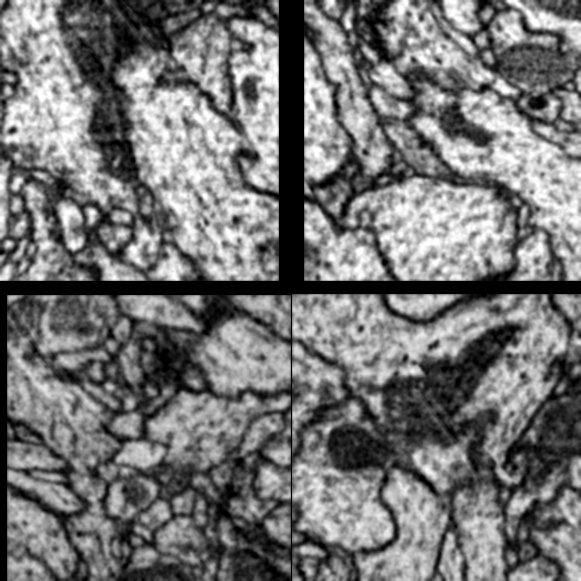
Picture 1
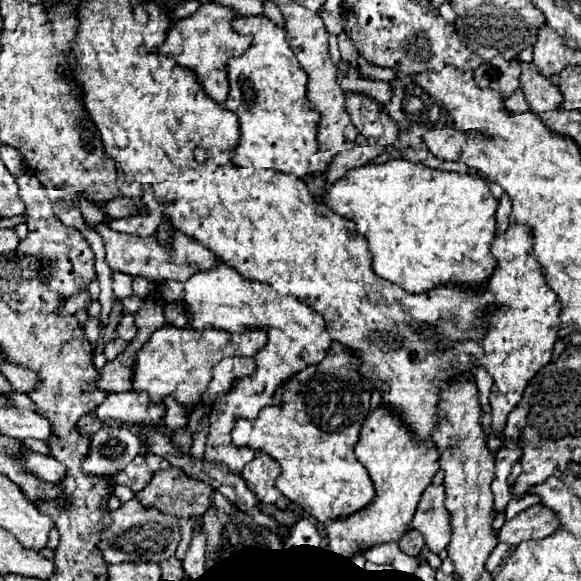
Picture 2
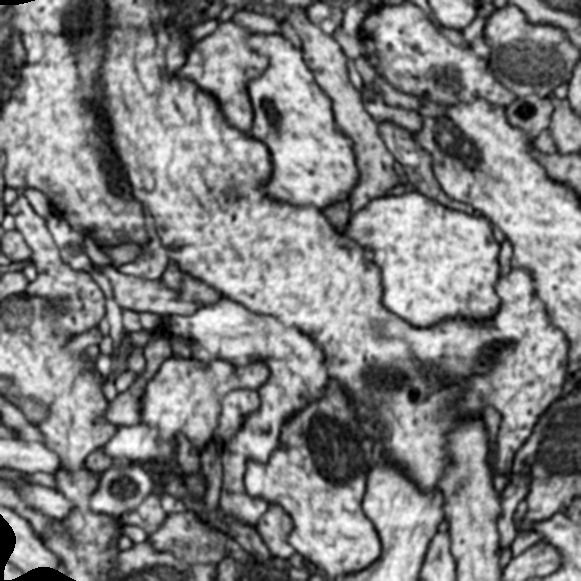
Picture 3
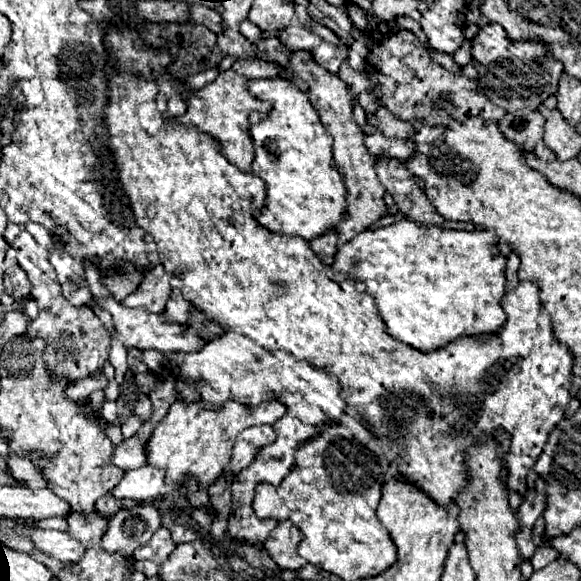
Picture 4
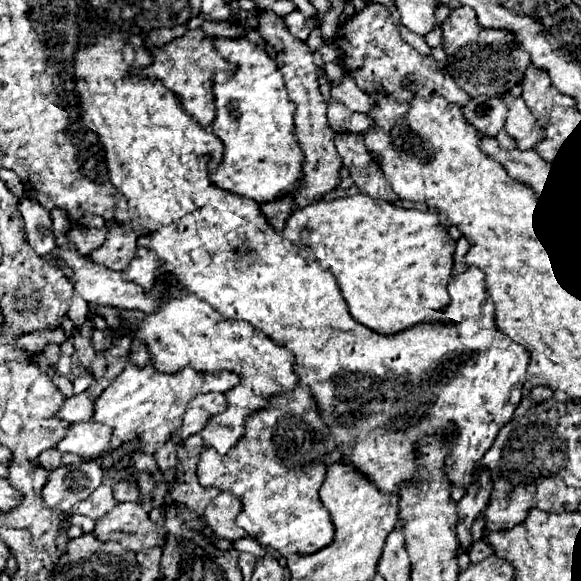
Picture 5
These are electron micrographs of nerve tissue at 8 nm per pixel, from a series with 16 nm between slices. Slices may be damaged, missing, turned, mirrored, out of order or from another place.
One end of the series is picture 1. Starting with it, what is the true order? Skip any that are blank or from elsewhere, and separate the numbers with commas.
1, 5, 4, 3, 2

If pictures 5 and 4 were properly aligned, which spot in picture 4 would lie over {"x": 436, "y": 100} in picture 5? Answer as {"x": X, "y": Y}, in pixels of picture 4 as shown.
{"x": 472, "y": 118}

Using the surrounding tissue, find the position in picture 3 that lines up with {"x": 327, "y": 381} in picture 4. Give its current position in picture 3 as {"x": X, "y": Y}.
{"x": 311, "y": 348}

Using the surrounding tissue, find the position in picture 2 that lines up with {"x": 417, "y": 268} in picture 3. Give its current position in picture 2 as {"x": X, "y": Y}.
{"x": 404, "y": 233}

